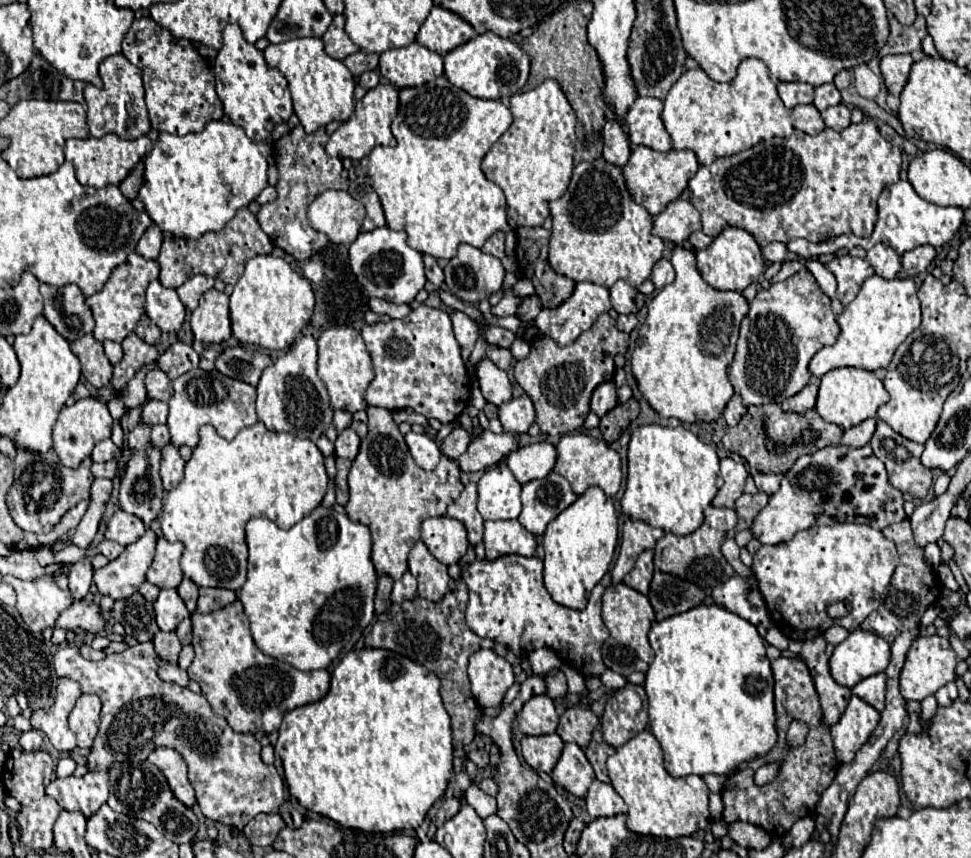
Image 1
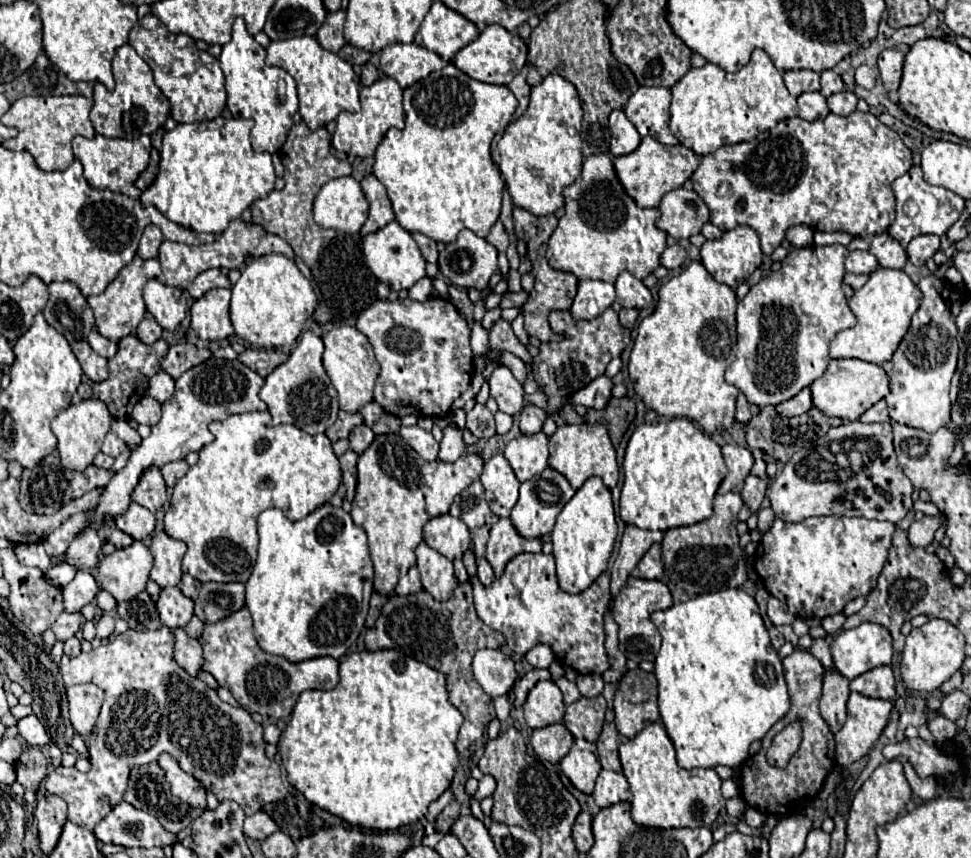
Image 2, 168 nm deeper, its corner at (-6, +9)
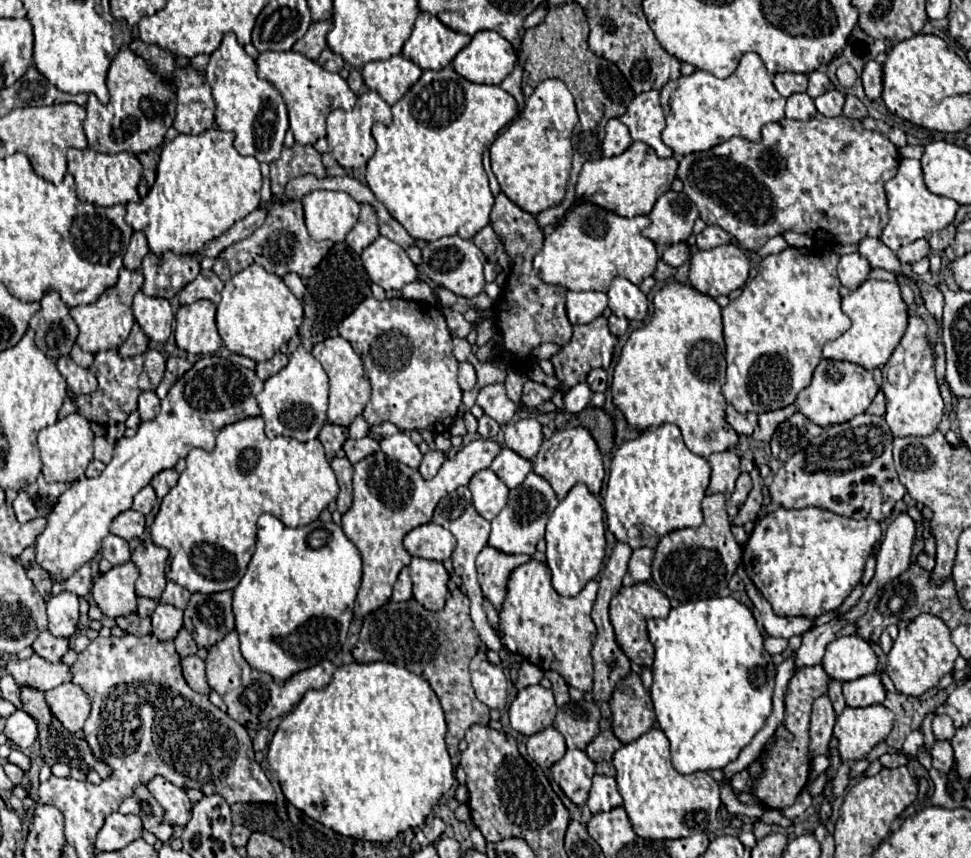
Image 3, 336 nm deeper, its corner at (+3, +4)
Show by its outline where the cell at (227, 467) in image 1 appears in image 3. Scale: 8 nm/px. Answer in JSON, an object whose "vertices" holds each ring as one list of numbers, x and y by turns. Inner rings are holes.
{"vertices":[[246,417,242,421,224,425,216,435,212,453,192,449,186,457,186,469,176,487,162,499,160,511,152,523,152,541,170,551,166,579,186,587,190,593,218,593,234,589,246,573,256,543,256,521,262,513,284,519,286,527,300,527,316,521,330,501,338,497,338,483,334,471,324,455,318,439,300,443,292,437,278,435,268,439,262,429,262,417]]}

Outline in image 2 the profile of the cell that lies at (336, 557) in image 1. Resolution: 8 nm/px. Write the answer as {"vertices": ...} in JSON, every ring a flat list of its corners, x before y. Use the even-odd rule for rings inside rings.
{"vertices":[[323,504,307,518,291,522,277,508,259,514,259,556,247,580,247,608,253,616,253,630,263,652,283,656,289,662,331,656,341,658,359,638,369,598,373,594,373,564,369,558,367,536,343,508]]}

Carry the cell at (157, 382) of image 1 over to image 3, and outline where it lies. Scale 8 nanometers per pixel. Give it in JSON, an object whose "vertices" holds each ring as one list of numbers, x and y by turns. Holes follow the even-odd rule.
{"vertices":[[144,391,140,393,138,399,138,413,142,417,142,421,148,421,152,417,156,417,156,413,160,411,160,399,154,391]]}

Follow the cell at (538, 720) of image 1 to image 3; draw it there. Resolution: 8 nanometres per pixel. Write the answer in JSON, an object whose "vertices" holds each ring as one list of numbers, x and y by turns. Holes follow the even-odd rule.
{"vertices":[[530,685,516,695,508,713,514,731,522,735,534,735,552,725,556,717,554,695,542,685]]}

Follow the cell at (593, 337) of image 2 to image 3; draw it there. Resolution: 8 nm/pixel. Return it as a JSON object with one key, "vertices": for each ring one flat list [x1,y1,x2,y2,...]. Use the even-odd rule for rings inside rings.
{"vertices":[[600,315,598,319,594,319,592,323,586,325,574,325,574,337,568,345,564,345,556,355,552,355,552,365,554,365,554,373,560,379,562,385,566,387,574,387,578,383,582,383,588,373,594,367,604,367,608,369,610,361,612,361,612,351,616,345,616,337,610,333,608,329,608,319,604,315]]}

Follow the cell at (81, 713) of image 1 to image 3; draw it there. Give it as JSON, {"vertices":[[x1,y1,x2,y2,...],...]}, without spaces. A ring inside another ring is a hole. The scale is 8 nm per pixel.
{"vertices":[[62,683,56,689,46,691,46,701,52,713,70,733,76,733,84,727,92,709,90,697,78,685,72,683]]}

